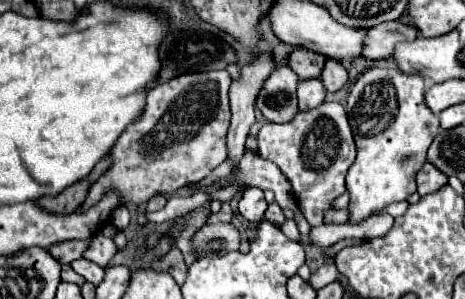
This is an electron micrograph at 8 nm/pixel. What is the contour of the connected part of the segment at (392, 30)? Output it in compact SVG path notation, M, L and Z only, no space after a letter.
M400 21L382 23L374 29L368 29L366 45L364 45L364 57L366 59L388 59L394 53L396 43L414 41L418 37L418 29L404 25Z

